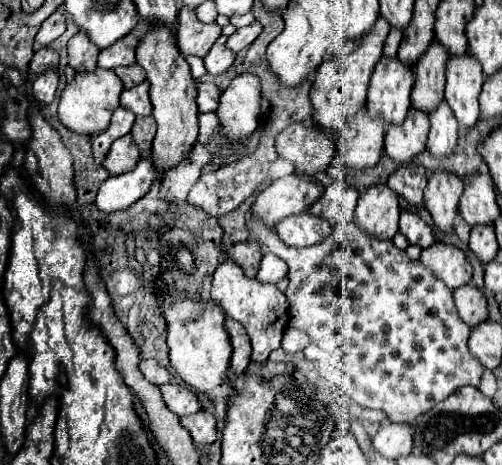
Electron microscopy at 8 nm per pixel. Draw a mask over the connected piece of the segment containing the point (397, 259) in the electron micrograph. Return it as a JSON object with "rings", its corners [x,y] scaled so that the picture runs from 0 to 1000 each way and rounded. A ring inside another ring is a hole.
{"rings":[[[498,460],[490,469],[490,482],[494,490],[510,503],[510,512],[538,538],[546,542],[550,551],[558,551],[562,559],[570,559],[574,568],[574,598],[578,598],[578,615],[570,624],[570,637],[574,637],[574,649],[578,649],[578,662],[574,662],[574,680],[578,680],[578,701],[610,714],[618,723],[618,731],[653,753],[653,757],[665,757],[669,753],[669,731],[673,731],[673,748],[681,757],[681,839],[693,856],[701,856],[705,865],[713,865],[717,873],[725,877],[741,877],[741,882],[761,882],[773,903],[781,908],[821,908],[825,899],[833,899],[837,890],[845,890],[849,882],[857,882],[865,869],[873,869],[876,860],[888,860],[904,839],[920,834],[920,830],[944,830],[952,834],[956,830],[956,813],[960,813],[960,783],[952,783],[936,757],[932,757],[932,723],[936,723],[936,705],[916,688],[912,671],[908,671],[908,658],[904,658],[904,645],[900,645],[900,624],[888,619],[857,581],[849,581],[837,559],[813,559],[813,551],[805,546],[805,538],[793,538],[781,516],[749,516],[749,512],[737,512],[729,508],[705,477],[697,482],[677,482],[665,490],[665,499],[641,516],[637,525],[629,529],[618,529],[618,533],[582,533],[582,529],[570,529],[550,499],[542,495],[530,495],[522,482],[506,482],[498,473]]]}

